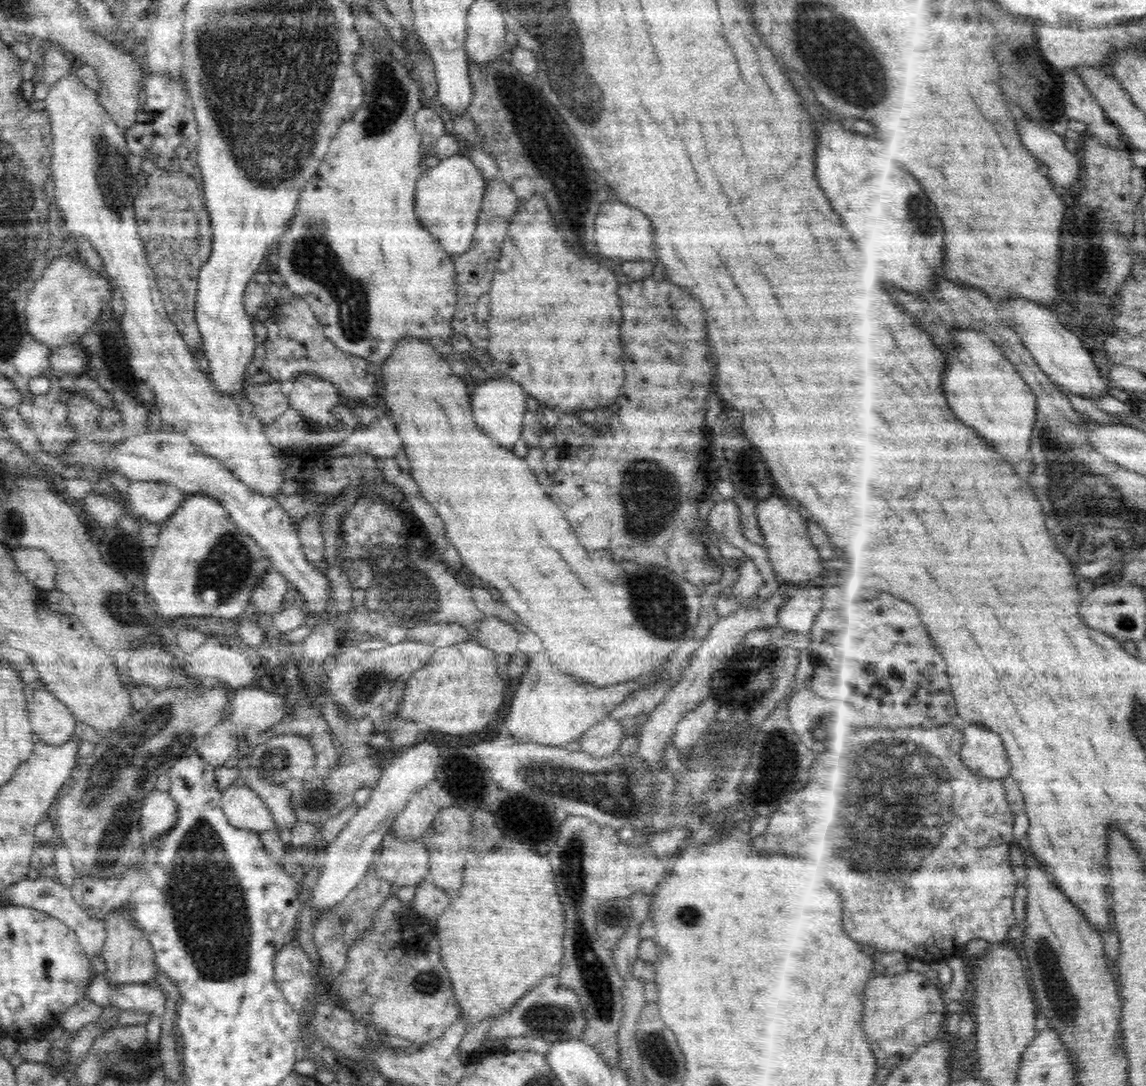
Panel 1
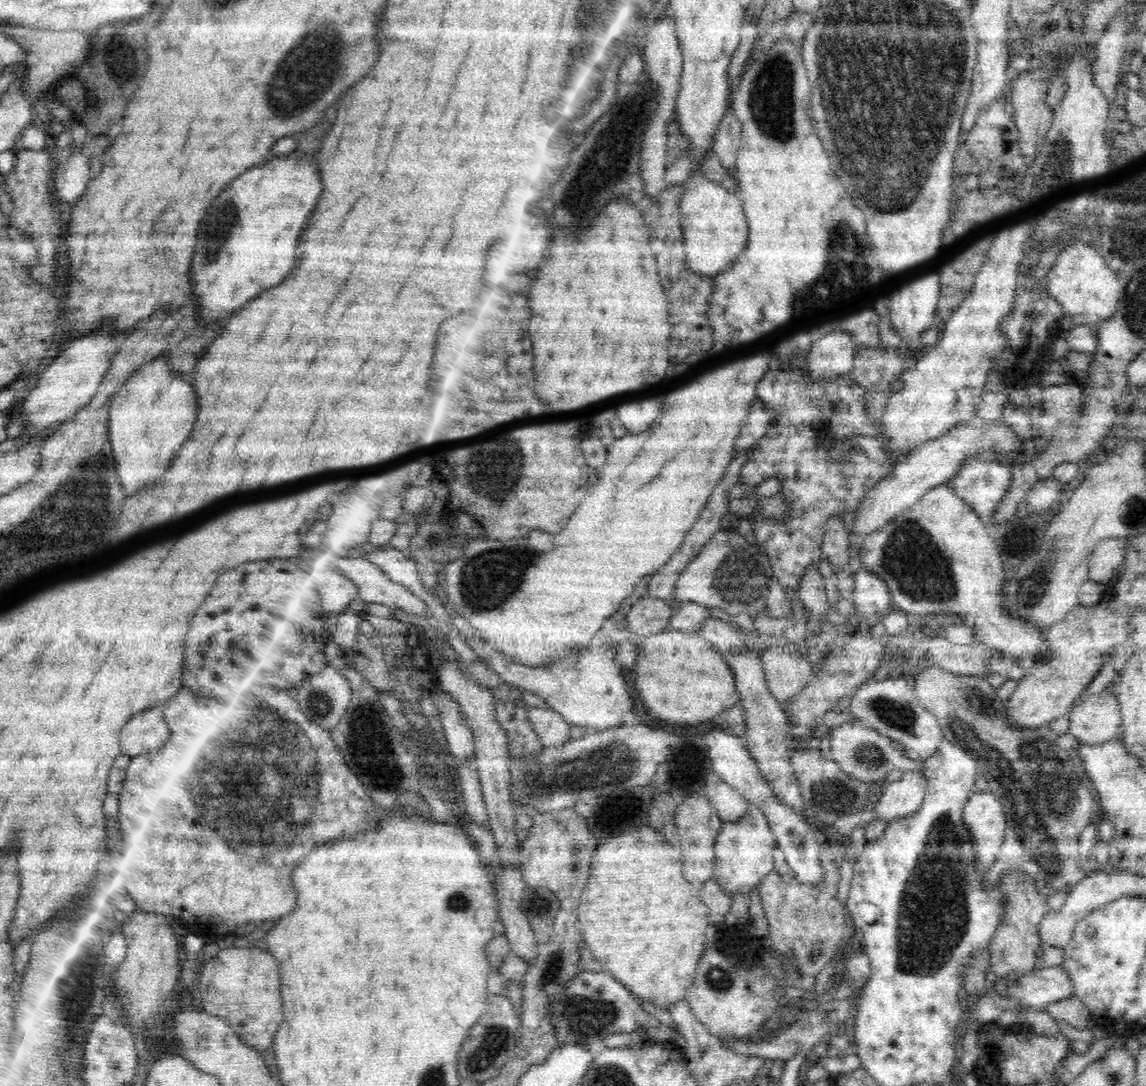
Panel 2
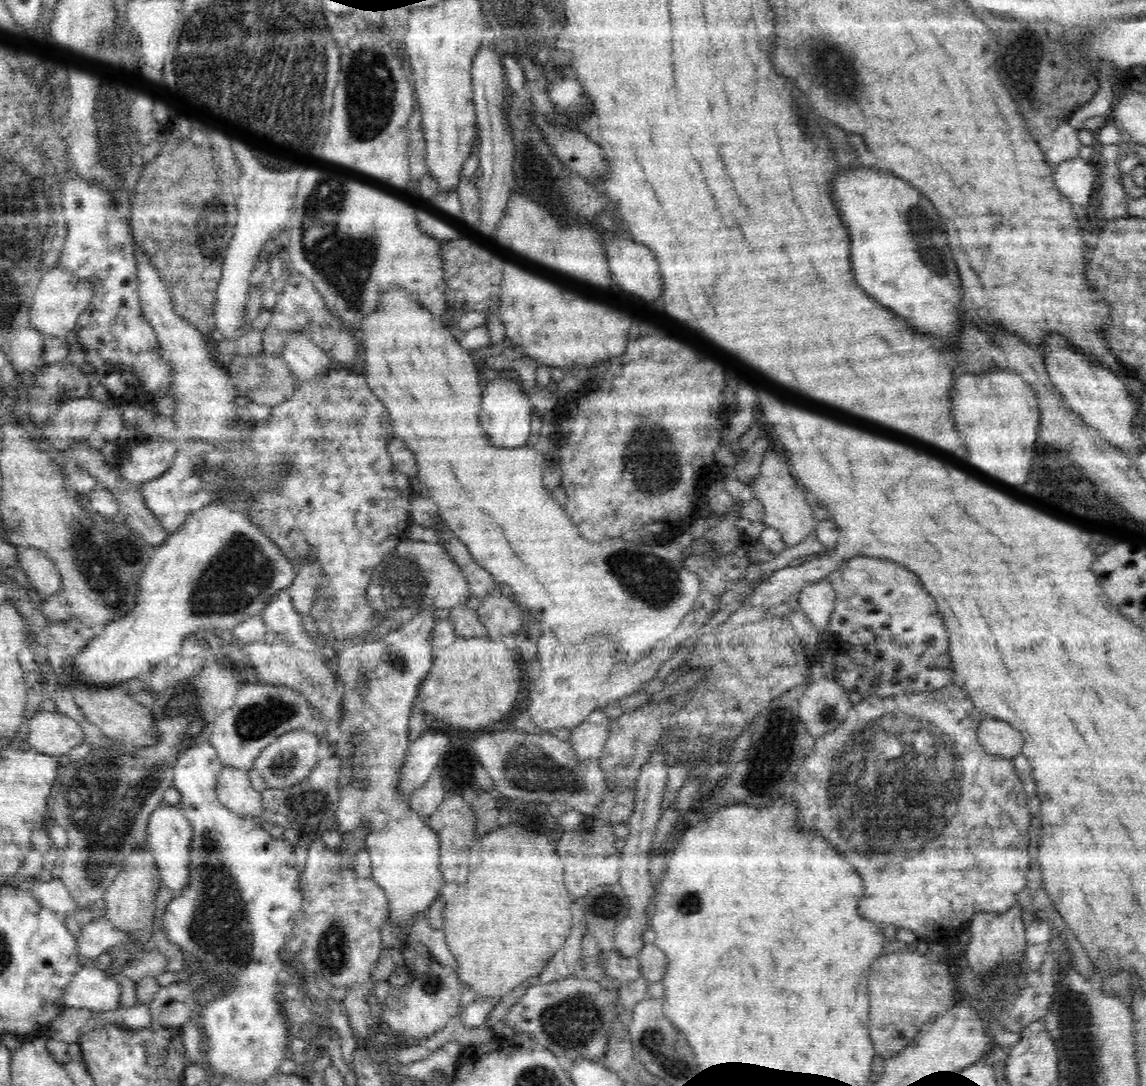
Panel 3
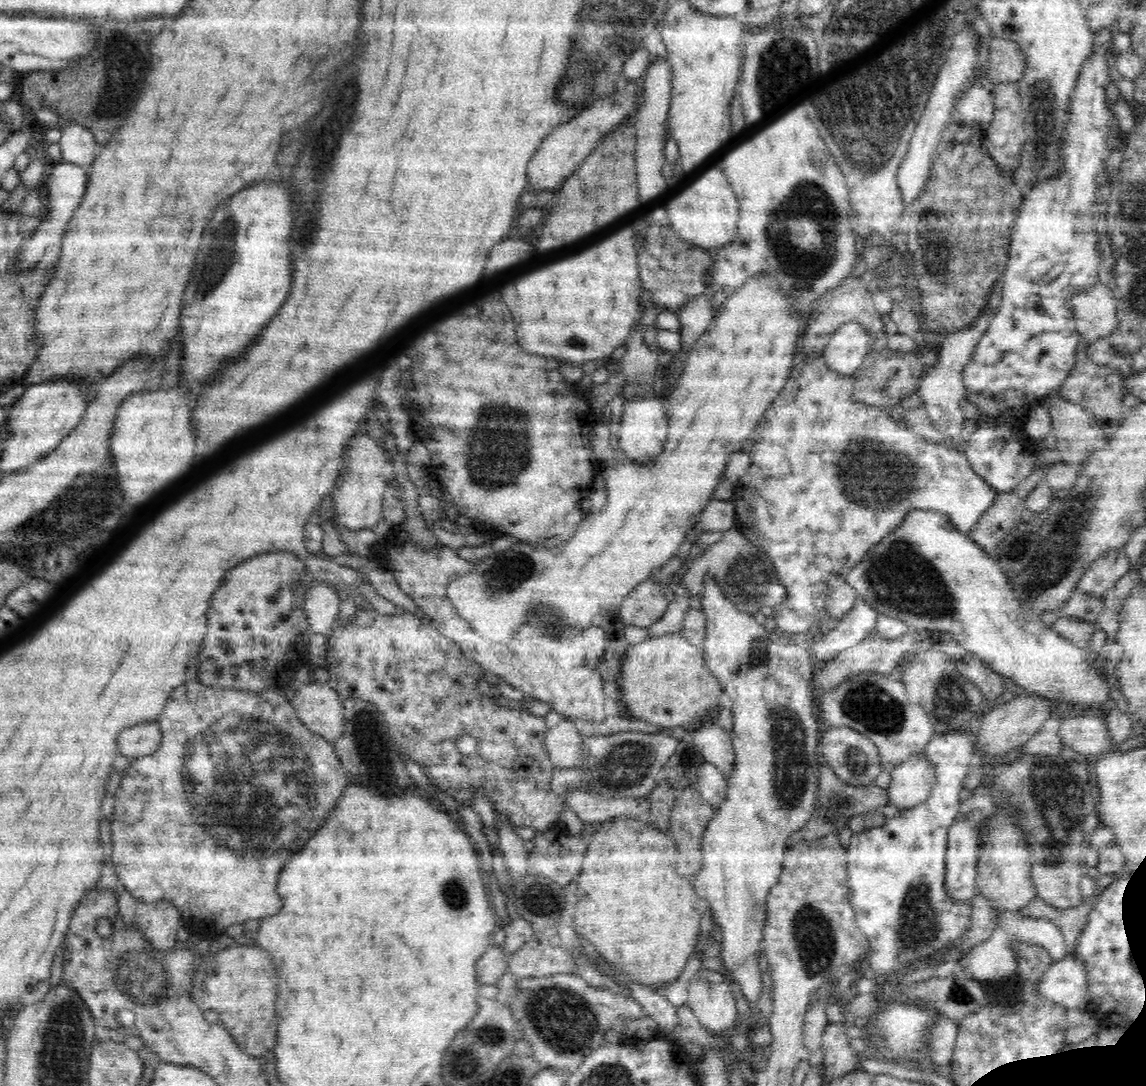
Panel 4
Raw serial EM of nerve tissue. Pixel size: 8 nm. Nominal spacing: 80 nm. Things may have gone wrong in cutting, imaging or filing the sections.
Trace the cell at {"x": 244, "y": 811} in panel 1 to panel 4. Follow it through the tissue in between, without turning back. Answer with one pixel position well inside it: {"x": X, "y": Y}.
{"x": 911, "y": 784}

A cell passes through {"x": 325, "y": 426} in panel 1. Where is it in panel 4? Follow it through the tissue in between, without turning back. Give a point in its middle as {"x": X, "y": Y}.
{"x": 848, "y": 347}

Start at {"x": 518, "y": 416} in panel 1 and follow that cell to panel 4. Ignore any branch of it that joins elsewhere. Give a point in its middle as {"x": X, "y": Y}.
{"x": 644, "y": 424}

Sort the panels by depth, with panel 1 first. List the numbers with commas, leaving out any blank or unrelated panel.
1, 2, 3, 4

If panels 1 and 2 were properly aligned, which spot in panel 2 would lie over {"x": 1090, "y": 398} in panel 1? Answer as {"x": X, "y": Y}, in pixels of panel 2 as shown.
{"x": 56, "y": 412}

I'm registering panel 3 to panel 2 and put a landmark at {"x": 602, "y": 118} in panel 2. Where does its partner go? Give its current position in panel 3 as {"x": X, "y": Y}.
{"x": 543, "y": 129}

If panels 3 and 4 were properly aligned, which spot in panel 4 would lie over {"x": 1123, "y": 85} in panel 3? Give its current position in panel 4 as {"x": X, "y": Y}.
{"x": 24, "y": 86}

